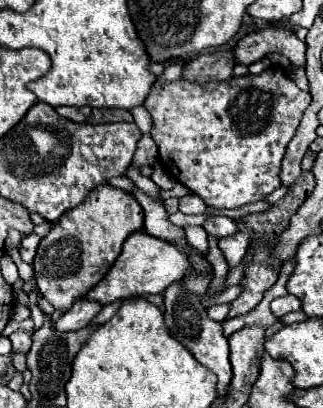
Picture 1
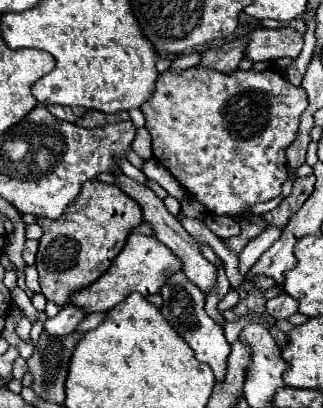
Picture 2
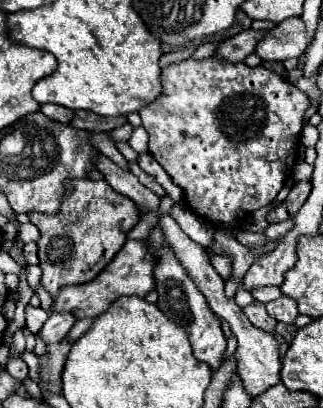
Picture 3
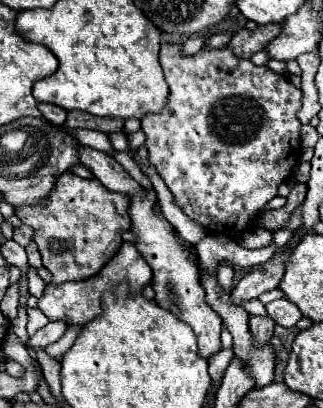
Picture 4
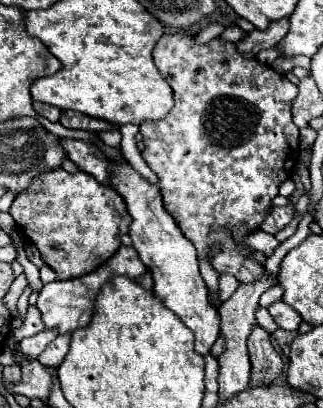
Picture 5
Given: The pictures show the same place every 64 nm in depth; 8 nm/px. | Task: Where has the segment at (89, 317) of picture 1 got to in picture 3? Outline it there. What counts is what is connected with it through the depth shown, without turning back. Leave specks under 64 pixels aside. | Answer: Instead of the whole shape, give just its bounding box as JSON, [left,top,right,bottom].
[40,312,76,342]

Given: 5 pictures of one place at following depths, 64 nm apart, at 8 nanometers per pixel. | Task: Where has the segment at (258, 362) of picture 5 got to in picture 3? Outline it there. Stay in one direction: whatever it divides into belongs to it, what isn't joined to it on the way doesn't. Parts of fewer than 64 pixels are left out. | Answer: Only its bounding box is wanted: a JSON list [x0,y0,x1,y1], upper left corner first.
[242,300,276,332]

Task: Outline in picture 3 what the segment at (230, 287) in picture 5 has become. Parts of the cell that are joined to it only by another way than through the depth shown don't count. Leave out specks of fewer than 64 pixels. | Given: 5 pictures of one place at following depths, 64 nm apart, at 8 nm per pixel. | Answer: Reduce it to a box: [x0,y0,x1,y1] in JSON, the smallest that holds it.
[210,254,230,280]

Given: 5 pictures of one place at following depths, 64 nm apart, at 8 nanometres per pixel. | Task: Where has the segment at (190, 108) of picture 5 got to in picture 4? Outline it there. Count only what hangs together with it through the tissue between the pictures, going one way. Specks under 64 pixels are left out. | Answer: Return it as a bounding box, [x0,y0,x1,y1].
[142,44,302,238]

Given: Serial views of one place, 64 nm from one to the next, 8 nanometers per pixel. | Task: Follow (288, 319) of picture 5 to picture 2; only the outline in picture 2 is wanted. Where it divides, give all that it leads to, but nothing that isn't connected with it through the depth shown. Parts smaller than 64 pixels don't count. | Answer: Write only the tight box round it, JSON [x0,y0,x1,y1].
[266,294,298,320]

